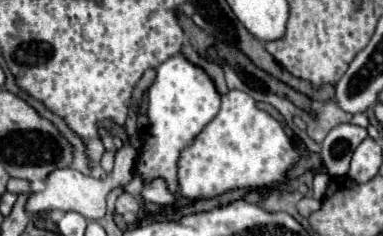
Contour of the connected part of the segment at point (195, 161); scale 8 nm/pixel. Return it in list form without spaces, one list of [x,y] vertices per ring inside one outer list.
[[[228,91],[222,95],[220,113],[212,123],[204,127],[198,139],[182,151],[182,159],[178,161],[178,183],[180,195],[188,199],[198,197],[216,197],[224,191],[238,189],[238,187],[268,187],[274,181],[282,181],[284,173],[298,161],[298,151],[294,149],[292,141],[280,127],[280,123],[266,111],[262,111],[256,101],[244,91]]]

